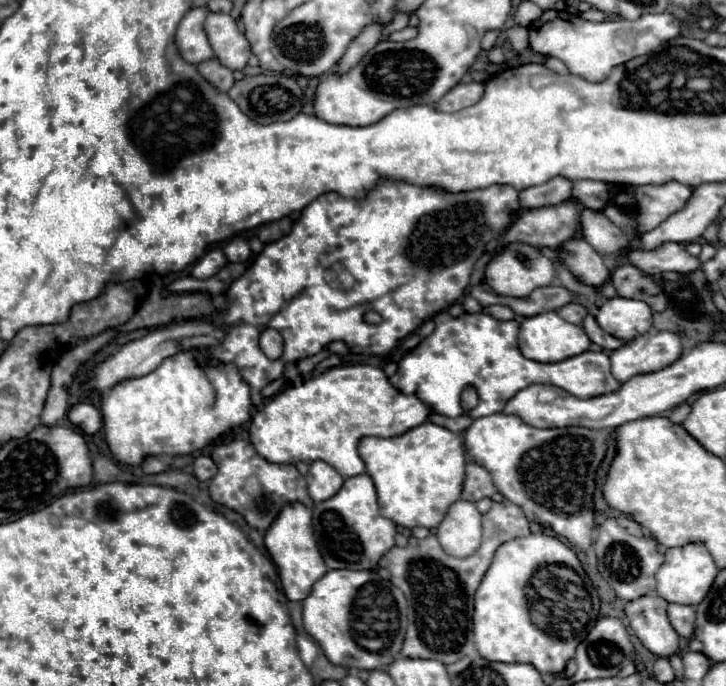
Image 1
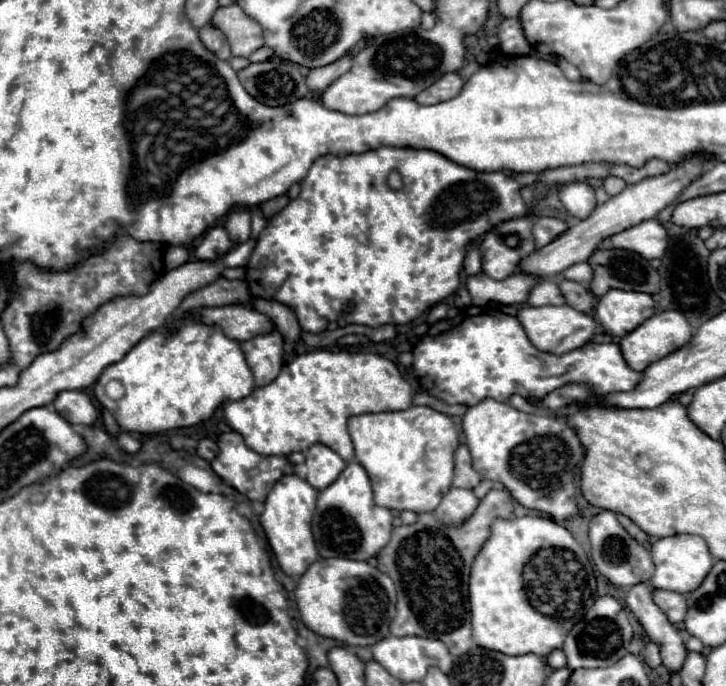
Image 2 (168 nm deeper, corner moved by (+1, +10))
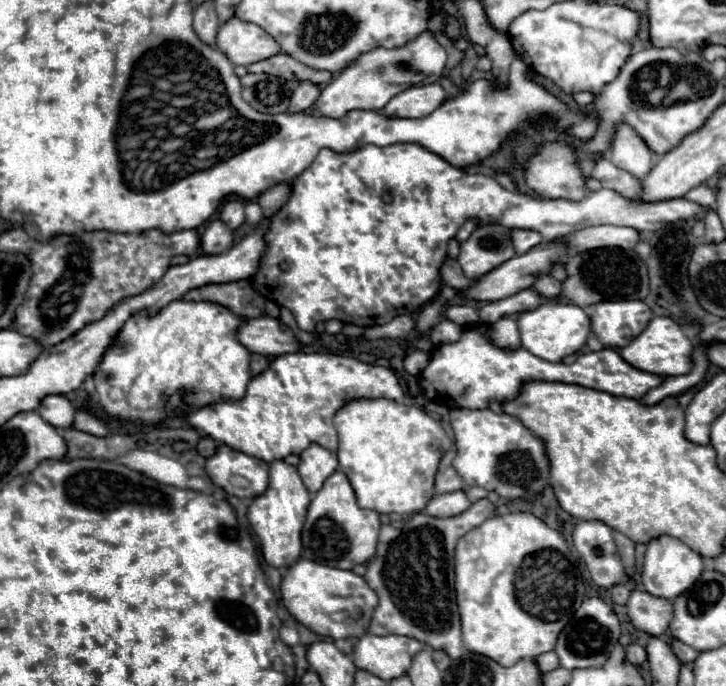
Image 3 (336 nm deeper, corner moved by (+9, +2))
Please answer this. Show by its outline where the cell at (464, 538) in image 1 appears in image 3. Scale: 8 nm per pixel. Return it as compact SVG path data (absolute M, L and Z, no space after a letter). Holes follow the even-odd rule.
M459 490L459 492L439 494L439 496L431 498L425 508L425 514L437 516L437 518L449 518L449 516L459 516L469 506L471 506L471 502L467 500L465 492Z

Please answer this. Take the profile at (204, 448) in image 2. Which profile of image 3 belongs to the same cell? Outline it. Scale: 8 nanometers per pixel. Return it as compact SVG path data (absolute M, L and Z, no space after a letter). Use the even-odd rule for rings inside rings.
M209 436L201 438L201 440L199 440L199 444L197 444L197 452L199 452L203 458L209 458L209 456L213 456L215 448L217 448L217 442L215 442L213 438L209 438Z

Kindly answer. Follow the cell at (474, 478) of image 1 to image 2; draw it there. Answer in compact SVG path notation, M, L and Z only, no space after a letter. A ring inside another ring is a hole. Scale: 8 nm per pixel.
M459 444L455 452L455 476L453 486L457 488L475 488L481 482L481 474L473 470L469 448L465 444Z

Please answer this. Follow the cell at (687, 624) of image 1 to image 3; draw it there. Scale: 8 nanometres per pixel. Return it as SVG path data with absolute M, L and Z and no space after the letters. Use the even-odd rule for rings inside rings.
M633 590L627 602L627 614L639 630L661 636L667 632L669 620L673 618L673 604L665 598L651 596L649 592Z

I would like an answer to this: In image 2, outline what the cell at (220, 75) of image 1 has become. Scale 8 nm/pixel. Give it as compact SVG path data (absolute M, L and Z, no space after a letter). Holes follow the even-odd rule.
M205 24L203 28L199 28L199 36L201 36L201 42L211 50L211 52L217 52L217 56L221 56L221 60L229 60L231 52L229 52L229 44L223 36L223 32L213 24Z

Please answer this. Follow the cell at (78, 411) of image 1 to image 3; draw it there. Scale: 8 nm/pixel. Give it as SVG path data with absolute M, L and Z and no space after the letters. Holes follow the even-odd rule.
M47 396L45 400L41 400L41 406L37 408L37 412L45 422L63 430L71 428L75 420L75 408L65 396Z

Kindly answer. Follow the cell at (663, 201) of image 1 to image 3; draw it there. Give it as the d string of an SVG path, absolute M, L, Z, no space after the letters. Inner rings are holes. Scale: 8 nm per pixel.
M621 124L615 132L615 138L611 142L611 152L609 152L611 162L627 170L629 174L643 178L651 166L653 166L653 154L645 146L645 142L635 134L635 130L627 124Z

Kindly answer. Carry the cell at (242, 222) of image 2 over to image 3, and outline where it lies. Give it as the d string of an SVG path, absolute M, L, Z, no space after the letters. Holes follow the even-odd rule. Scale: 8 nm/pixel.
M229 200L224 203L219 217L229 226L229 230L237 230L245 222L245 210L243 208L245 206L239 200Z

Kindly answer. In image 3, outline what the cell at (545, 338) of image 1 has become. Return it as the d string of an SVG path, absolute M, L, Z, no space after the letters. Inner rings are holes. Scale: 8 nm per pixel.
M545 302L535 310L521 312L517 316L517 326L521 334L521 346L549 362L561 362L565 356L579 352L585 346L591 332L589 316L579 306L561 302Z

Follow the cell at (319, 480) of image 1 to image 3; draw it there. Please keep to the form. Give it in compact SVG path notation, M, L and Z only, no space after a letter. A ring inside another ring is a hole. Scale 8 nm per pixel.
M311 444L299 456L301 456L301 462L297 466L297 472L305 488L311 494L315 494L321 490L321 484L337 470L337 456L317 444Z

